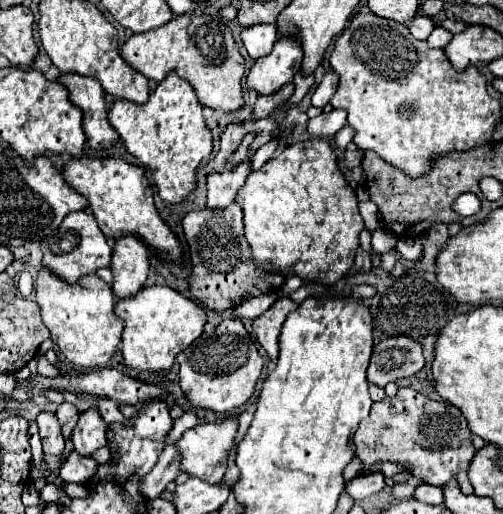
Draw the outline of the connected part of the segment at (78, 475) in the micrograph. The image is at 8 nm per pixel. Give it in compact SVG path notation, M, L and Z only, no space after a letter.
M72 452L68 462L64 462L60 468L60 476L64 478L64 485L60 489L64 490L68 482L76 482L76 484L86 482L88 484L92 480L92 476L96 474L96 470L98 470L98 462L94 462L92 458L78 458Z

